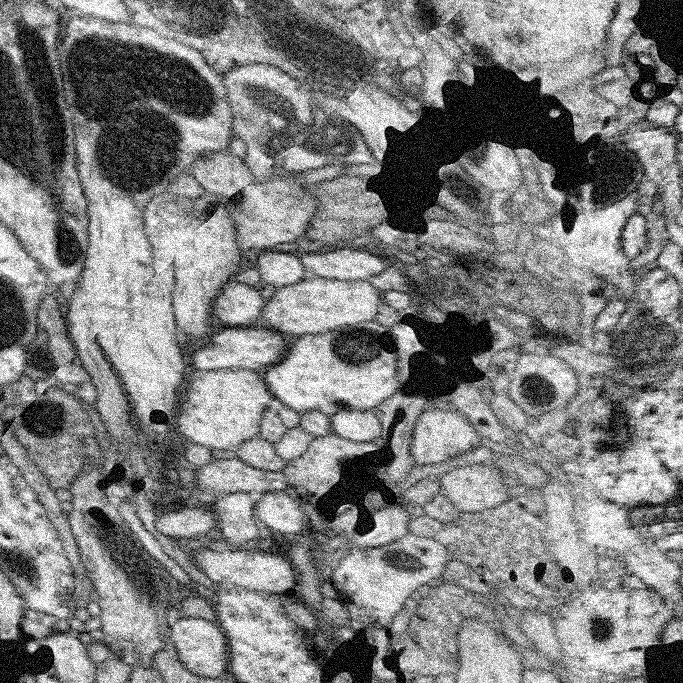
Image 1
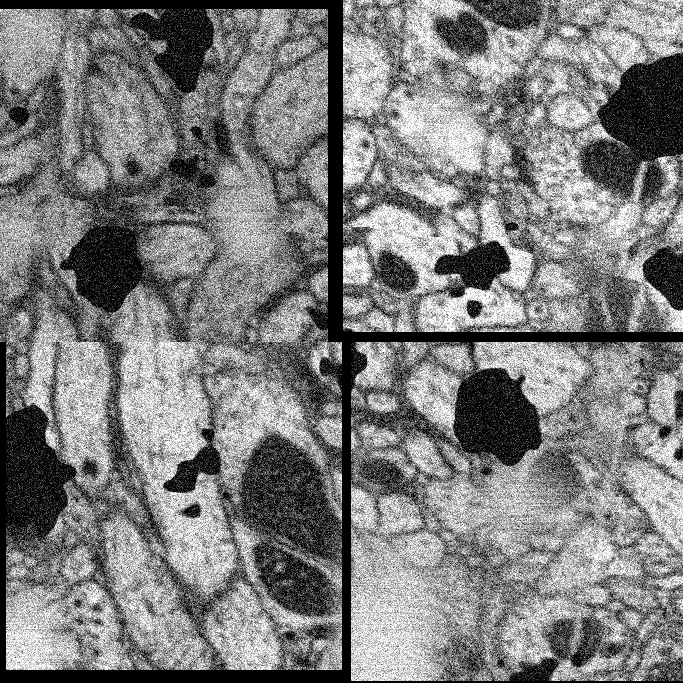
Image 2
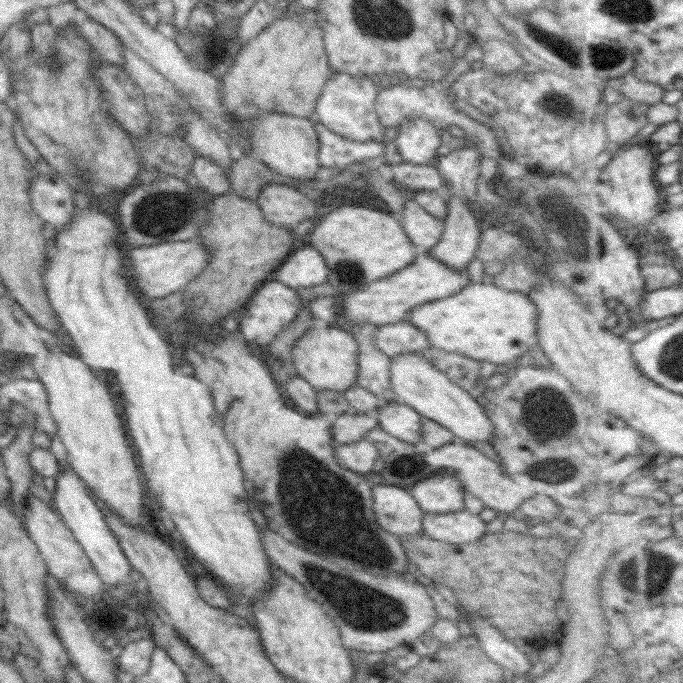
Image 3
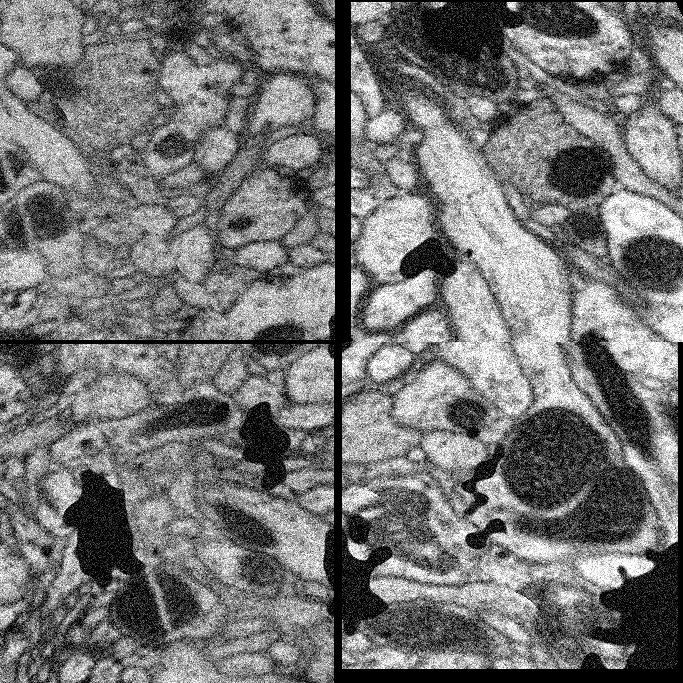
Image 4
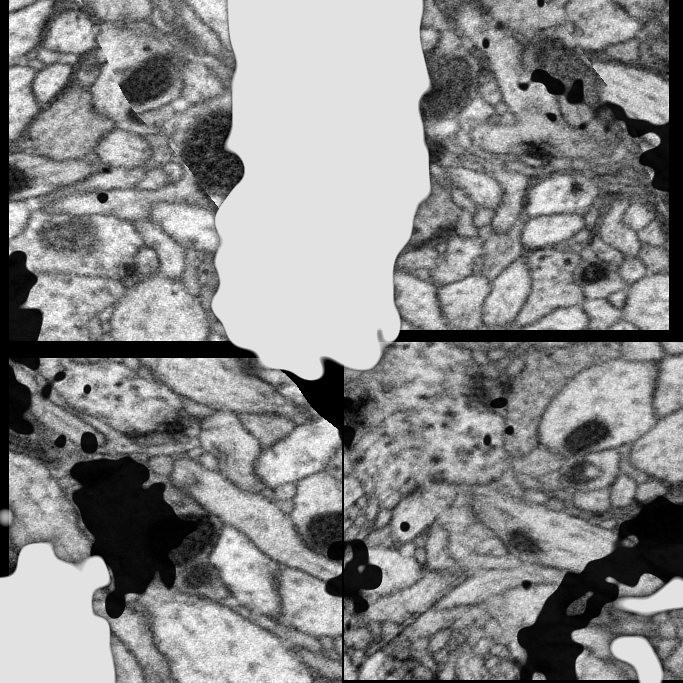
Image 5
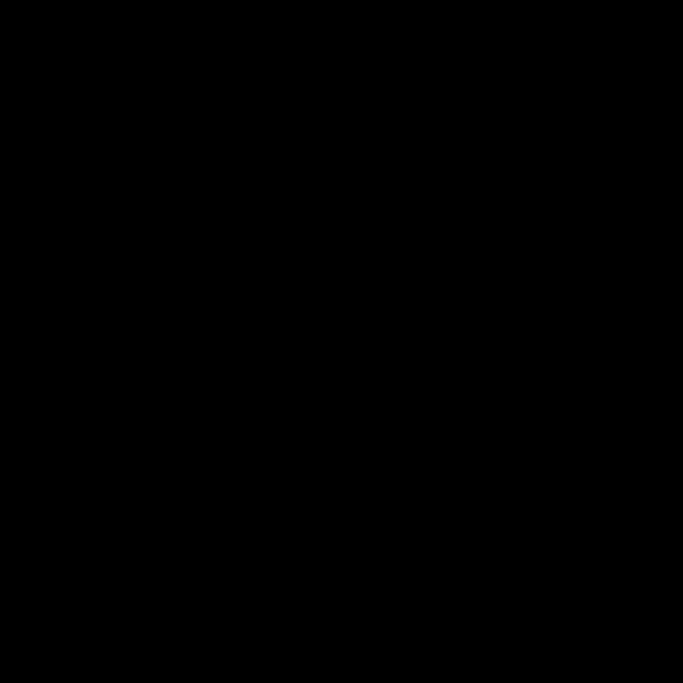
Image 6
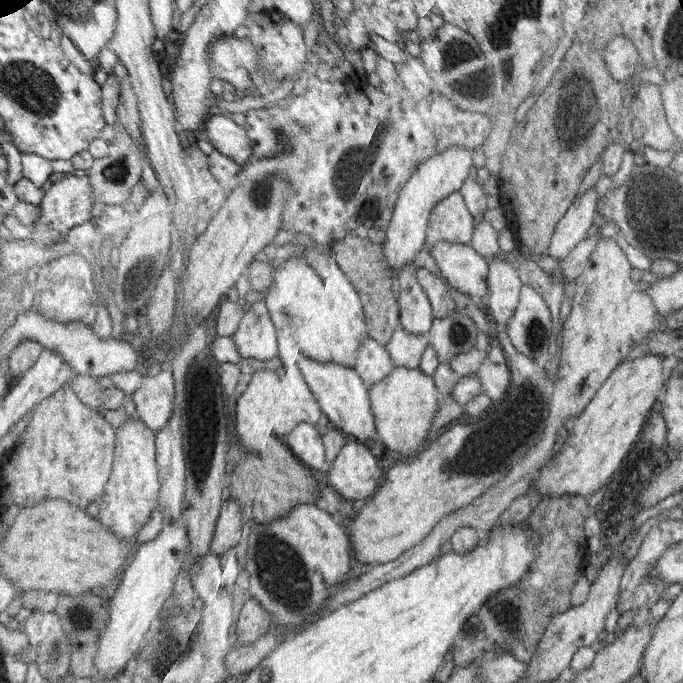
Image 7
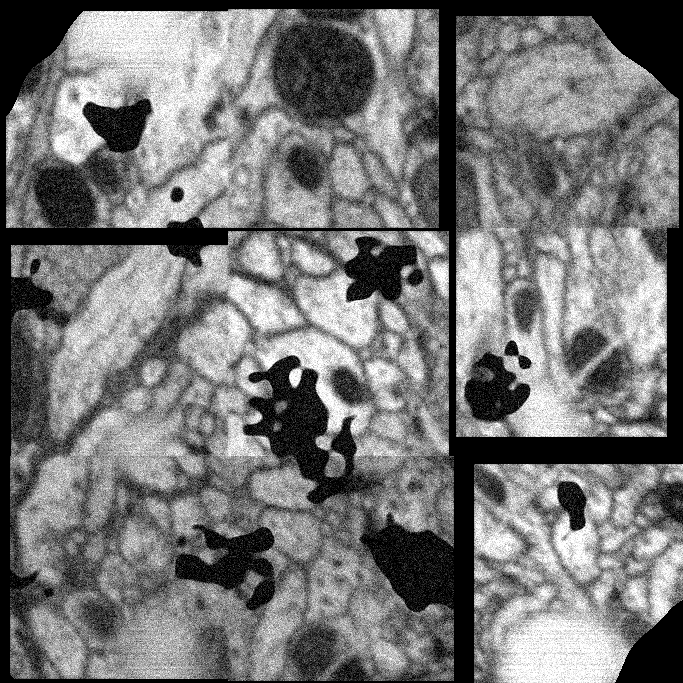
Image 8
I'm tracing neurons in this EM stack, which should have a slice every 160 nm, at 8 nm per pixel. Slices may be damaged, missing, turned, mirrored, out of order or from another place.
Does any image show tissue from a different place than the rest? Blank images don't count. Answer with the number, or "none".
none

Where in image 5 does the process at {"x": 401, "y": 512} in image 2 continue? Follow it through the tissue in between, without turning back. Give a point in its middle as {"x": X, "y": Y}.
{"x": 510, "y": 287}

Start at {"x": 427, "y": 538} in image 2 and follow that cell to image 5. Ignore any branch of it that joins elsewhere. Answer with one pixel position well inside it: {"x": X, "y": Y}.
{"x": 539, "y": 231}

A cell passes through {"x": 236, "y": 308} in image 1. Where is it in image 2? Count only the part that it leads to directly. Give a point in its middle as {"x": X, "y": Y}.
{"x": 281, "y": 329}

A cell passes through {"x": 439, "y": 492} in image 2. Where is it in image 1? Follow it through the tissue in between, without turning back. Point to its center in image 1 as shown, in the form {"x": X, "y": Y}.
{"x": 471, "y": 489}

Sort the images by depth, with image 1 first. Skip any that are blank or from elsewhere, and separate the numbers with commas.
1, 4, 8, 5, 7, 3, 2

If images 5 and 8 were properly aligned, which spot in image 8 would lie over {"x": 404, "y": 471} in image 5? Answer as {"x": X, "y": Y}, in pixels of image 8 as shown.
{"x": 479, "y": 566}

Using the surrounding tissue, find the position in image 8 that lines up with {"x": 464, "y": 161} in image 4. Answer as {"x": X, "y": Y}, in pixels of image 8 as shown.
{"x": 107, "y": 310}

